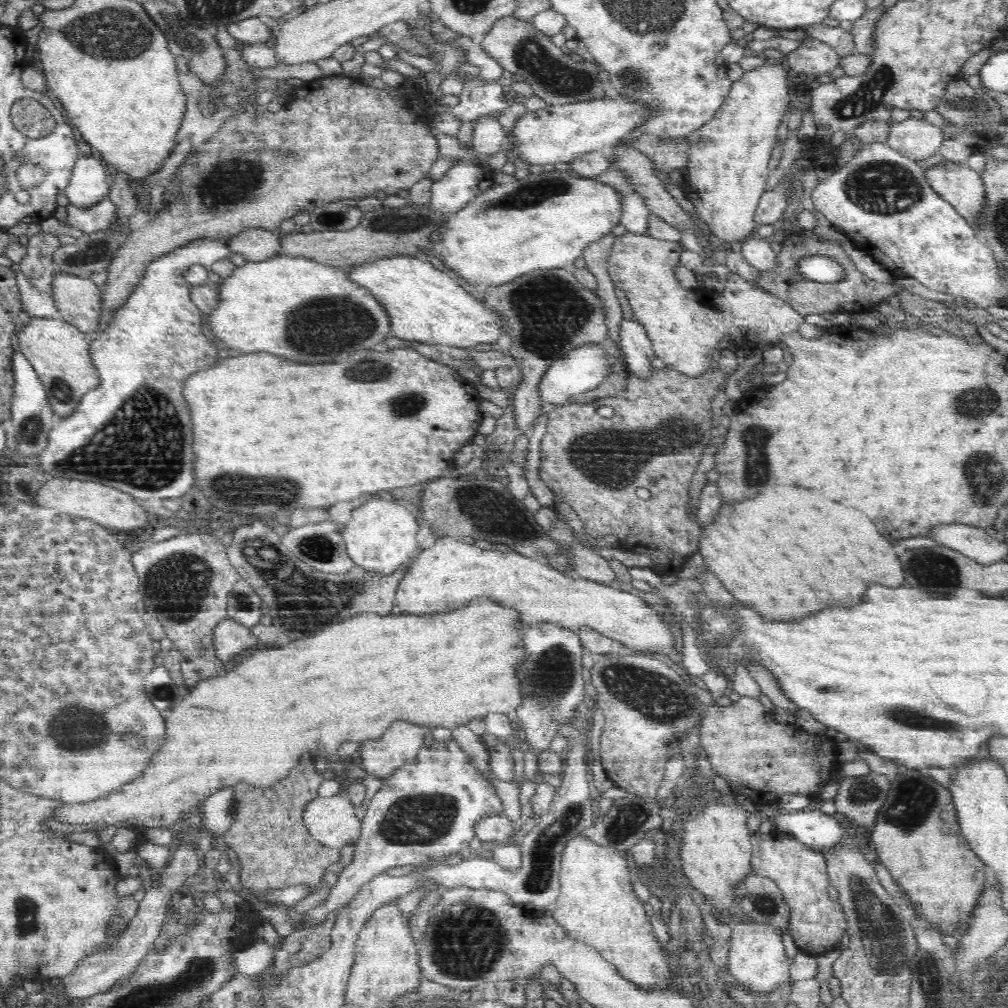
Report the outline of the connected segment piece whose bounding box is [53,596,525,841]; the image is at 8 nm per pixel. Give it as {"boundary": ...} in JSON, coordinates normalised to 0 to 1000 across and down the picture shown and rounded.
{"boundary":[[[474,591],[474,593],[466,596],[466,601],[462,601],[462,603],[458,603],[458,605],[452,605],[452,607],[442,607],[442,609],[438,609],[438,607],[431,607],[429,609],[407,609],[407,608],[400,608],[395,610],[383,610],[379,611],[373,608],[359,608],[354,609],[351,613],[345,613],[345,615],[341,615],[339,619],[333,619],[333,621],[327,621],[327,623],[321,623],[321,625],[317,625],[315,629],[312,629],[312,631],[308,631],[308,633],[304,633],[304,635],[296,635],[296,637],[288,637],[288,639],[284,639],[284,641],[280,641],[280,643],[268,643],[268,645],[260,645],[260,647],[254,647],[254,645],[250,646],[252,649],[248,651],[248,653],[244,653],[244,655],[240,655],[238,659],[234,659],[232,662],[229,663],[226,669],[221,669],[215,672],[205,673],[201,676],[198,676],[196,680],[193,681],[192,684],[188,685],[188,688],[183,687],[181,689],[175,694],[173,699],[169,703],[165,703],[161,706],[162,713],[164,714],[164,724],[165,724],[165,736],[163,736],[163,740],[159,742],[159,748],[155,748],[155,752],[151,752],[151,758],[147,760],[147,764],[143,764],[143,768],[139,768],[139,772],[137,774],[131,774],[129,778],[125,778],[125,780],[119,780],[117,784],[113,784],[111,788],[107,788],[105,792],[99,792],[93,795],[86,795],[85,798],[63,798],[63,800],[60,800],[58,804],[53,805],[53,814],[62,815],[62,817],[67,817],[67,819],[71,818],[91,818],[95,819],[94,824],[88,824],[87,828],[85,829],[78,829],[80,831],[89,831],[91,834],[94,834],[96,831],[100,829],[101,823],[104,821],[109,821],[109,819],[116,820],[119,819],[121,821],[121,815],[127,815],[127,813],[135,813],[137,817],[135,820],[128,820],[134,824],[135,821],[139,821],[139,824],[142,822],[144,823],[151,823],[151,821],[164,821],[164,822],[171,822],[170,816],[173,815],[181,815],[183,812],[192,805],[198,805],[200,798],[204,795],[206,790],[210,790],[212,786],[217,786],[222,782],[222,780],[233,780],[234,778],[245,777],[246,779],[254,779],[260,781],[270,781],[273,780],[276,776],[279,776],[280,773],[284,773],[286,768],[286,762],[290,764],[290,760],[294,760],[294,754],[298,754],[298,748],[302,748],[302,746],[310,746],[310,748],[317,748],[317,740],[321,742],[321,748],[324,751],[329,751],[329,746],[333,746],[335,744],[335,740],[339,738],[339,736],[363,736],[363,734],[375,733],[383,724],[385,724],[386,720],[395,714],[401,714],[413,719],[421,719],[424,721],[430,722],[452,722],[453,719],[456,718],[463,718],[469,712],[476,713],[476,710],[482,710],[485,706],[494,706],[498,708],[507,707],[509,708],[511,702],[517,697],[517,690],[516,690],[516,682],[514,679],[514,674],[512,673],[513,668],[513,661],[520,655],[521,652],[521,645],[516,641],[518,639],[518,631],[520,631],[520,627],[518,627],[518,621],[514,619],[514,607],[512,605],[508,605],[507,602],[496,601],[493,597],[486,595],[485,593],[480,593],[479,591]]]}

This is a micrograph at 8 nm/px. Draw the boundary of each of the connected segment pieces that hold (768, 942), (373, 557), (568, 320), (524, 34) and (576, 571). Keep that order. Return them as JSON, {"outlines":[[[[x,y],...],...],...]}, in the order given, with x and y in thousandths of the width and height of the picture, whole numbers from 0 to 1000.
{"outlines":[[[[740,912],[736,916],[726,918],[724,932],[724,948],[721,958],[724,958],[725,968],[728,968],[736,978],[748,984],[766,984],[784,970],[782,948],[776,936],[776,925],[772,920],[754,917]]],[[[369,494],[363,500],[357,498],[351,502],[348,514],[340,526],[343,547],[351,562],[357,562],[363,568],[381,571],[408,558],[409,552],[417,546],[413,537],[416,520],[413,517],[413,510],[407,508],[400,498],[397,495]]],[[[565,265],[528,269],[512,280],[485,285],[481,290],[483,304],[504,316],[503,345],[515,360],[515,379],[506,401],[511,409],[516,431],[530,425],[542,408],[535,392],[535,379],[546,362],[556,358],[564,348],[583,339],[599,340],[603,334],[598,304],[589,290],[579,286],[566,271]]],[[[501,15],[488,24],[488,30],[480,35],[477,44],[483,54],[492,59],[499,69],[504,69],[513,75],[513,78],[522,81],[528,86],[528,91],[543,105],[560,105],[564,102],[581,101],[591,97],[601,97],[599,79],[595,77],[595,64],[568,57],[560,48],[552,47],[547,37],[528,26],[524,19],[512,18],[511,15]]],[[[577,540],[563,543],[568,574],[583,574],[595,579],[610,579],[609,566],[605,558]]]]}

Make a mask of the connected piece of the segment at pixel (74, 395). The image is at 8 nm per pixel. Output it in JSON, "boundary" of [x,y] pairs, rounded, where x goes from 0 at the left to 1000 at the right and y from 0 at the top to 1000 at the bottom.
{"boundary":[[[39,314],[31,316],[26,324],[20,324],[20,329],[17,331],[20,350],[26,354],[28,360],[36,368],[48,392],[48,398],[52,402],[56,417],[67,415],[74,409],[81,394],[99,381],[98,368],[91,360],[88,349],[92,333],[81,330],[62,316]]]}

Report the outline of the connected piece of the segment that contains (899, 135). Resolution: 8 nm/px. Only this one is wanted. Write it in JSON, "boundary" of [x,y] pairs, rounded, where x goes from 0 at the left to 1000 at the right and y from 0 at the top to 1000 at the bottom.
{"boundary":[[[903,115],[895,121],[884,120],[880,142],[893,153],[905,159],[913,159],[929,153],[937,138],[933,126],[919,118]]]}

